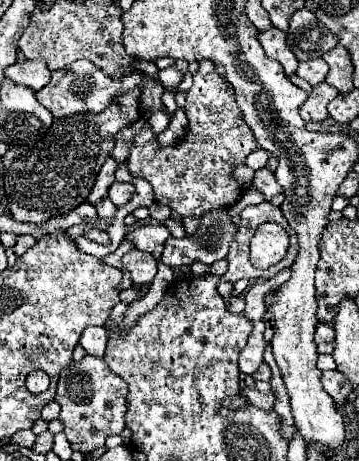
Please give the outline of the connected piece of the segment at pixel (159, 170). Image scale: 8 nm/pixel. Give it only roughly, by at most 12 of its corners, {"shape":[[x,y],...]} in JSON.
{"shape":[[200,61],[186,93],[188,129],[156,151],[150,127],[134,137],[128,169],[182,215],[242,189],[232,167],[258,149],[234,89]]}

